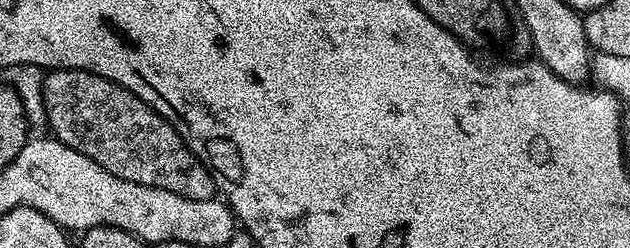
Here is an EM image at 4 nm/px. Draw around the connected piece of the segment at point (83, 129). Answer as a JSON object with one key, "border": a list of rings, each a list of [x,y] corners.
{"border":[[[58,68],[50,71],[41,82],[41,101],[45,104],[45,124],[59,142],[87,154],[103,170],[123,178],[127,182],[139,182],[143,186],[155,186],[159,190],[171,190],[192,200],[211,200],[215,196],[215,177],[188,144],[183,142],[180,131],[170,121],[163,119],[132,88],[119,86],[116,80],[96,76],[74,68]]]}

